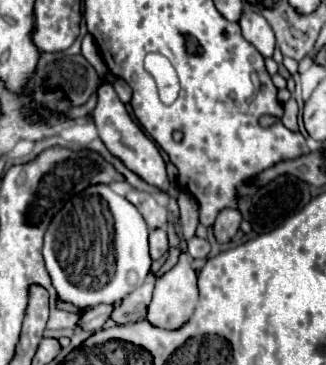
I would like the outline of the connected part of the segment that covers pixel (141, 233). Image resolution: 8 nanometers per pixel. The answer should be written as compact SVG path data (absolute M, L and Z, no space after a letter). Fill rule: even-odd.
M92 185L86 193L72 197L50 223L44 237L44 261L60 299L80 309L100 303L114 305L134 291L150 271L148 227L126 197L114 193L108 185ZM102 201L106 201L114 219L114 233L108 239L102 239Z

